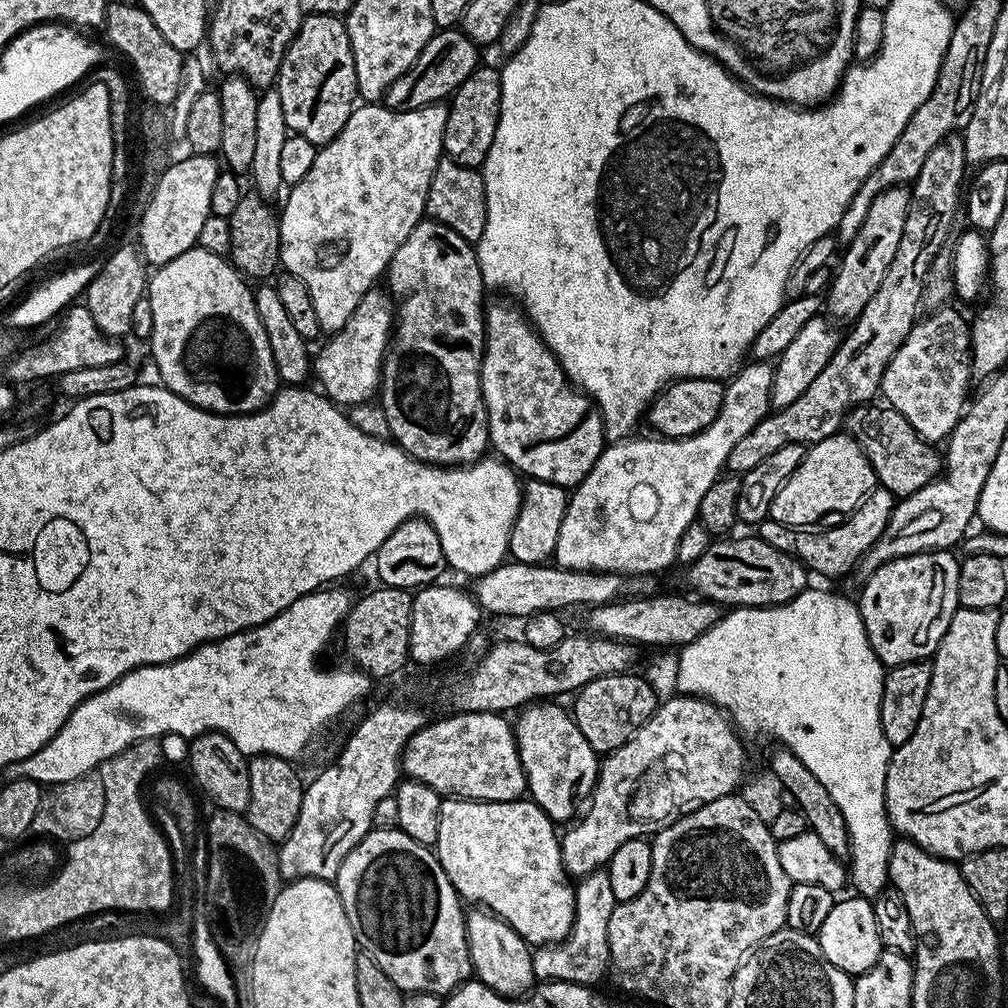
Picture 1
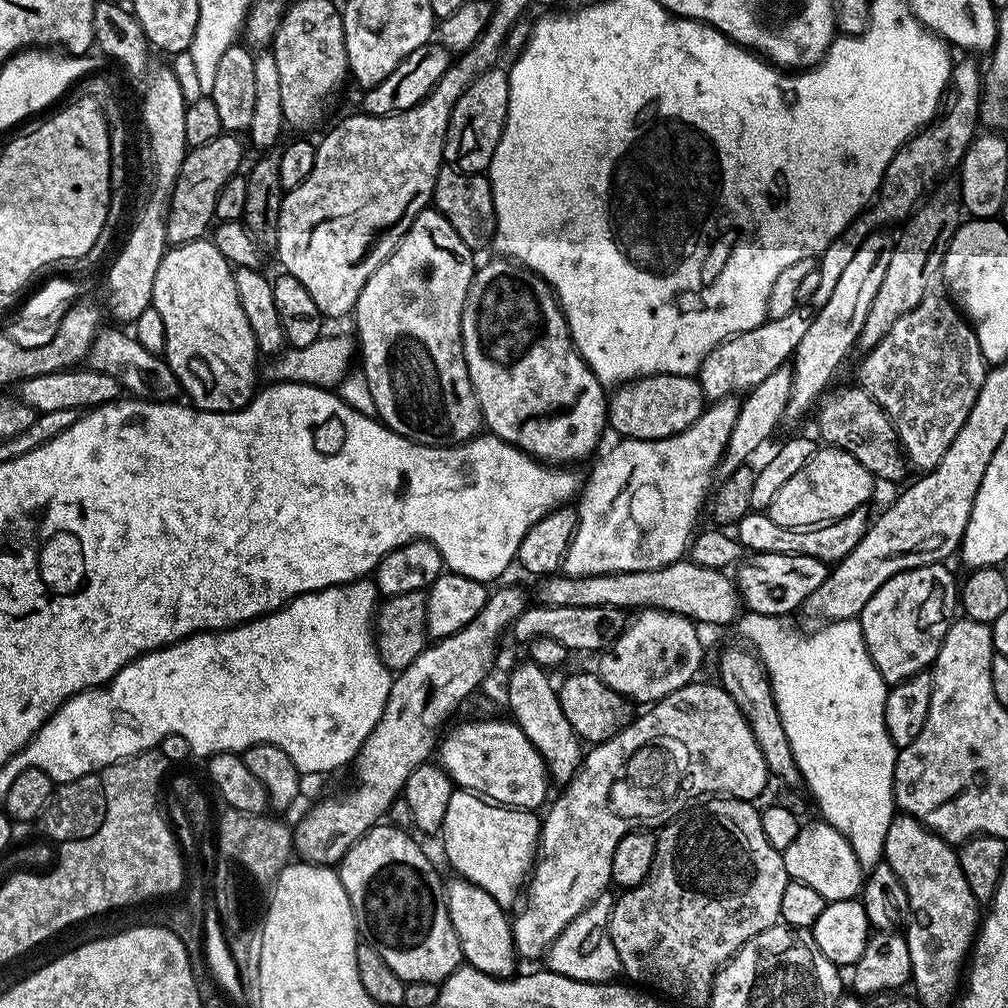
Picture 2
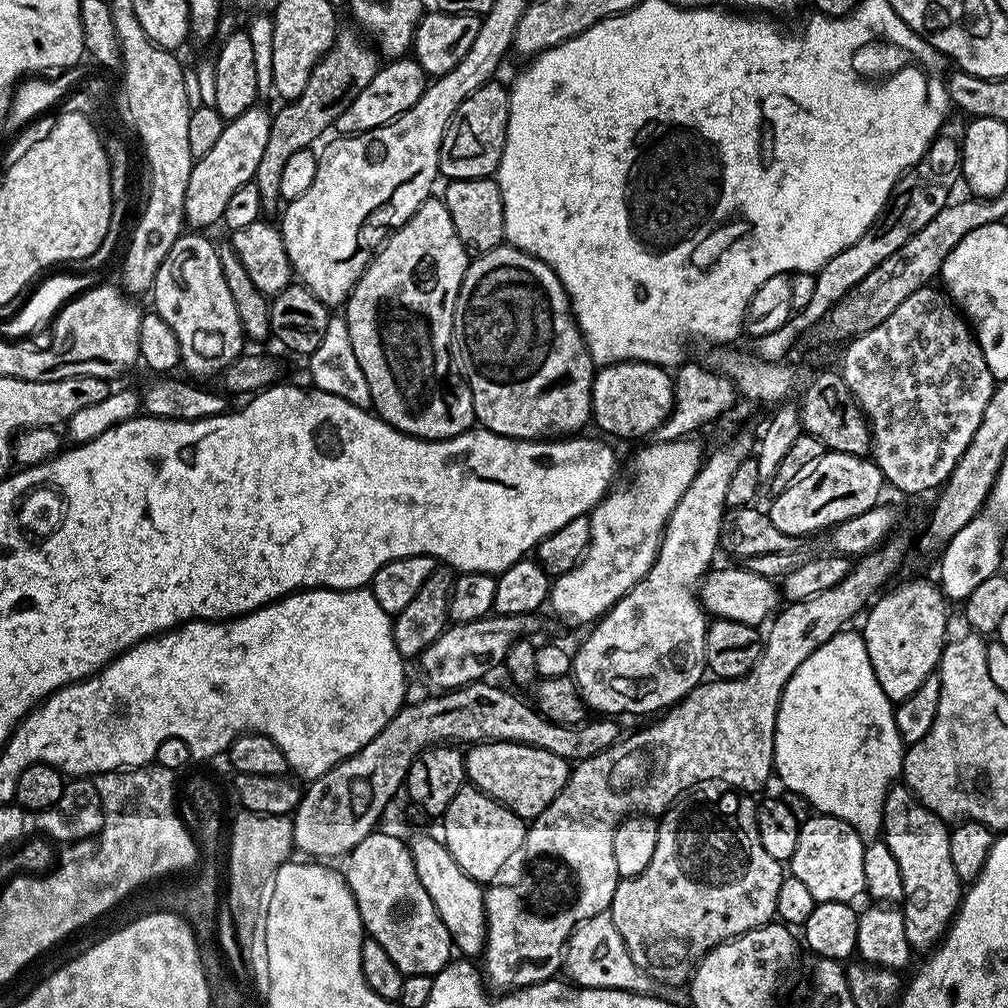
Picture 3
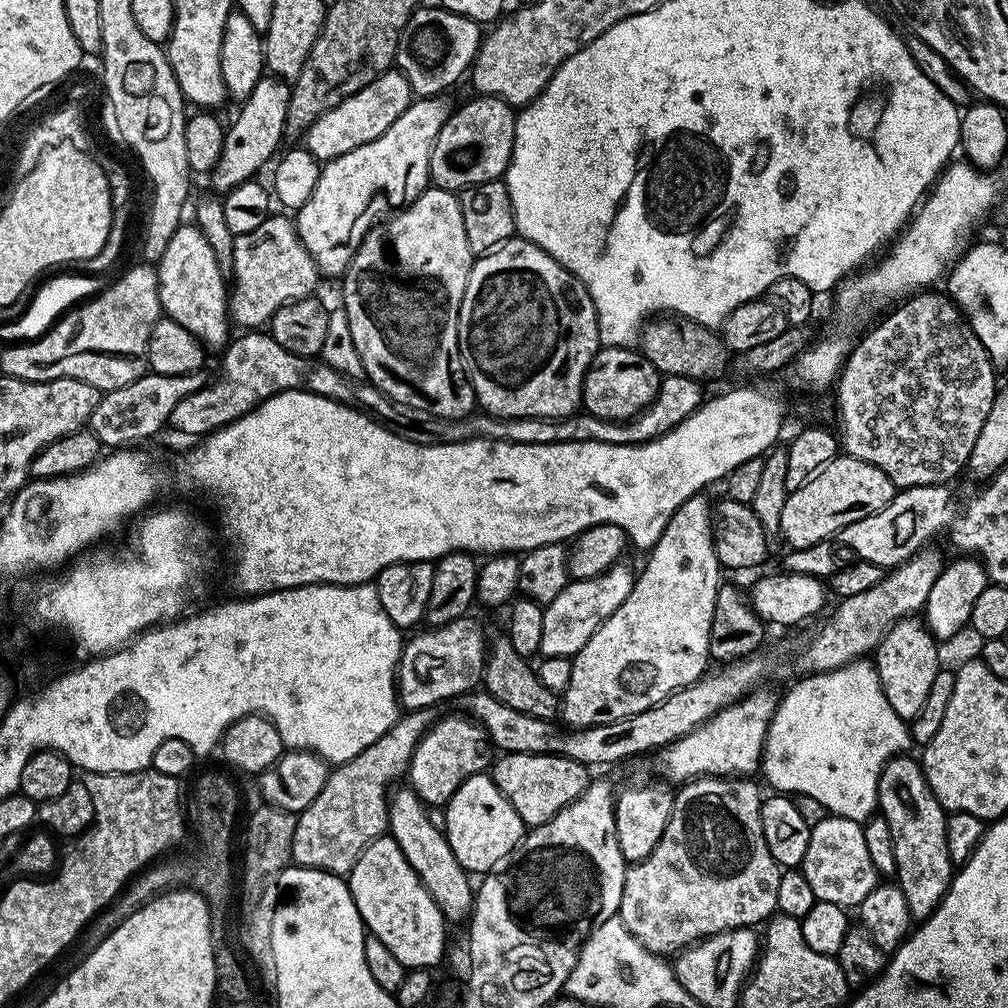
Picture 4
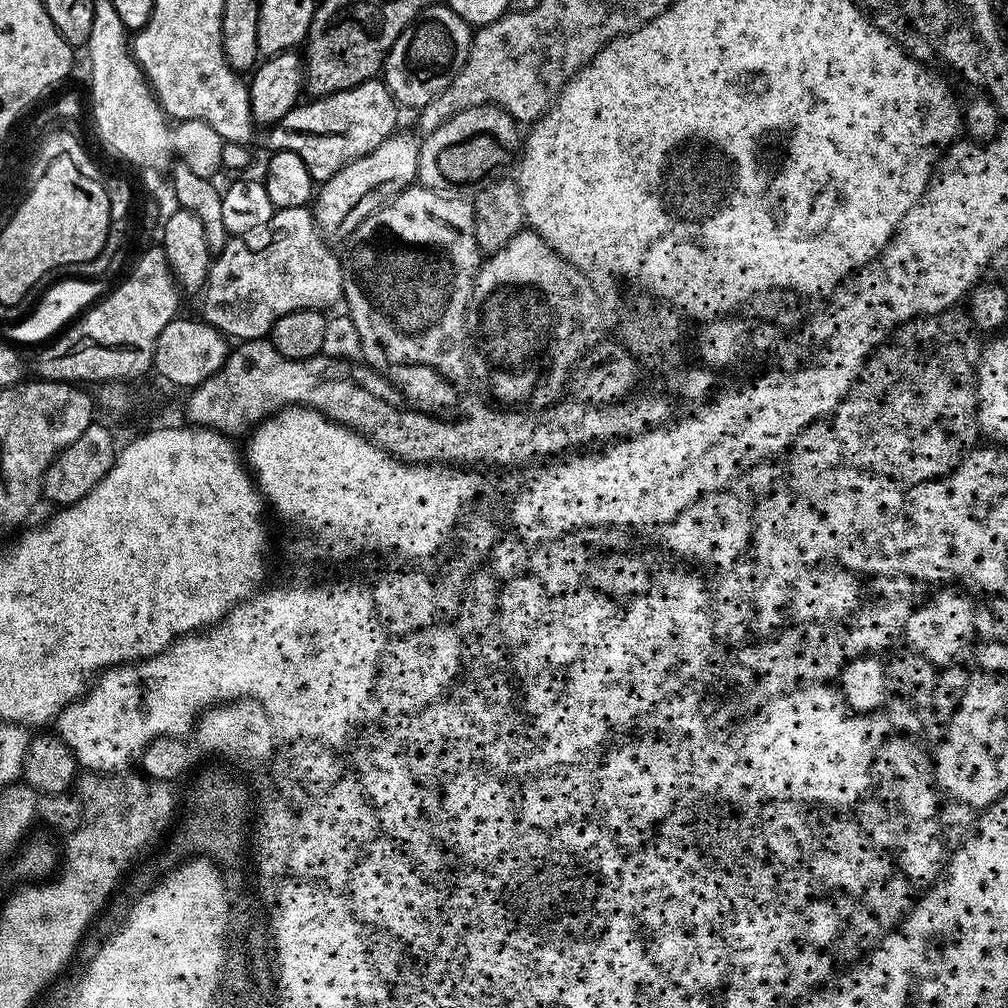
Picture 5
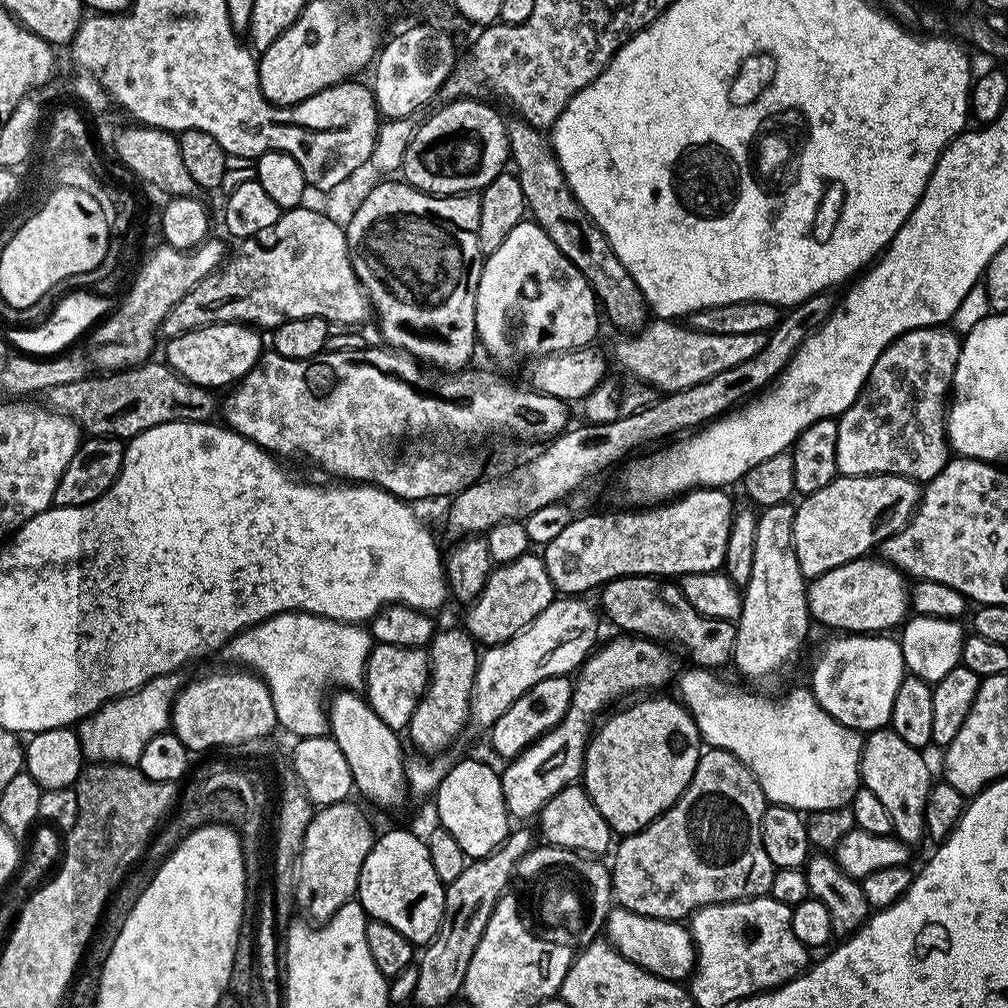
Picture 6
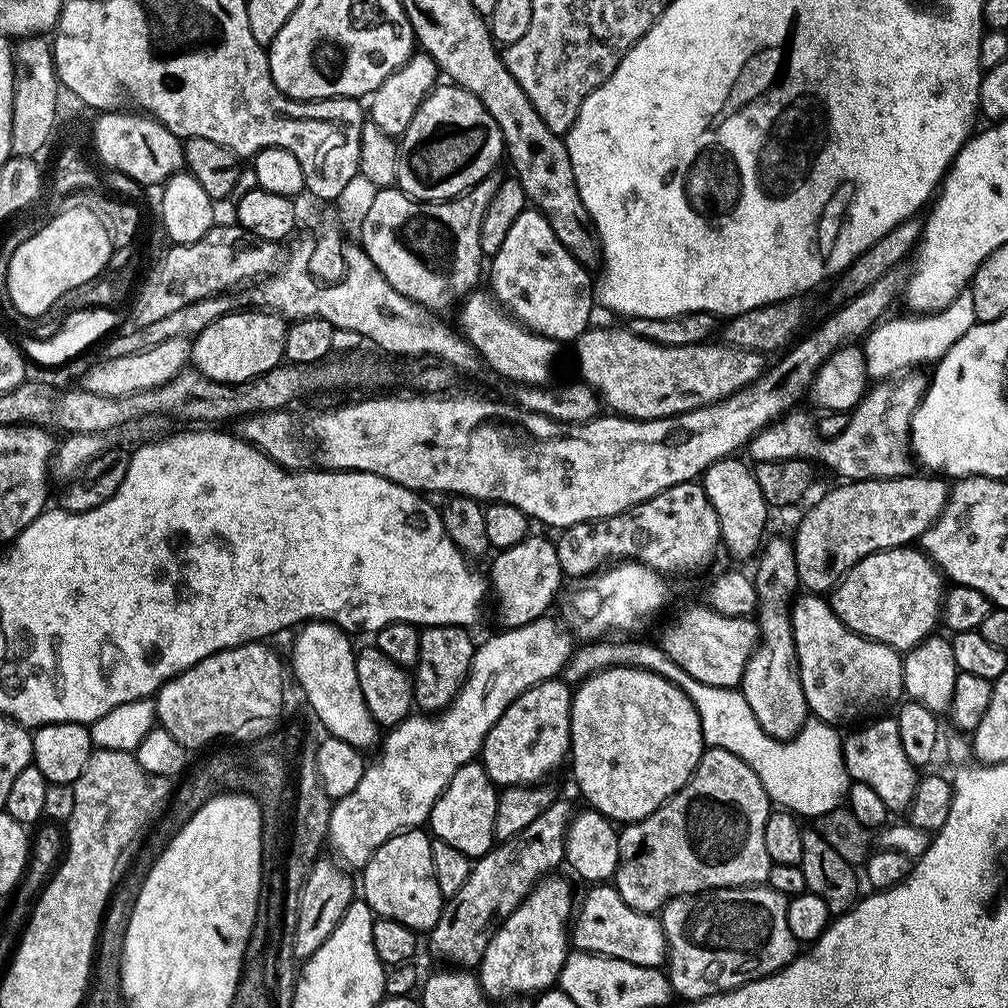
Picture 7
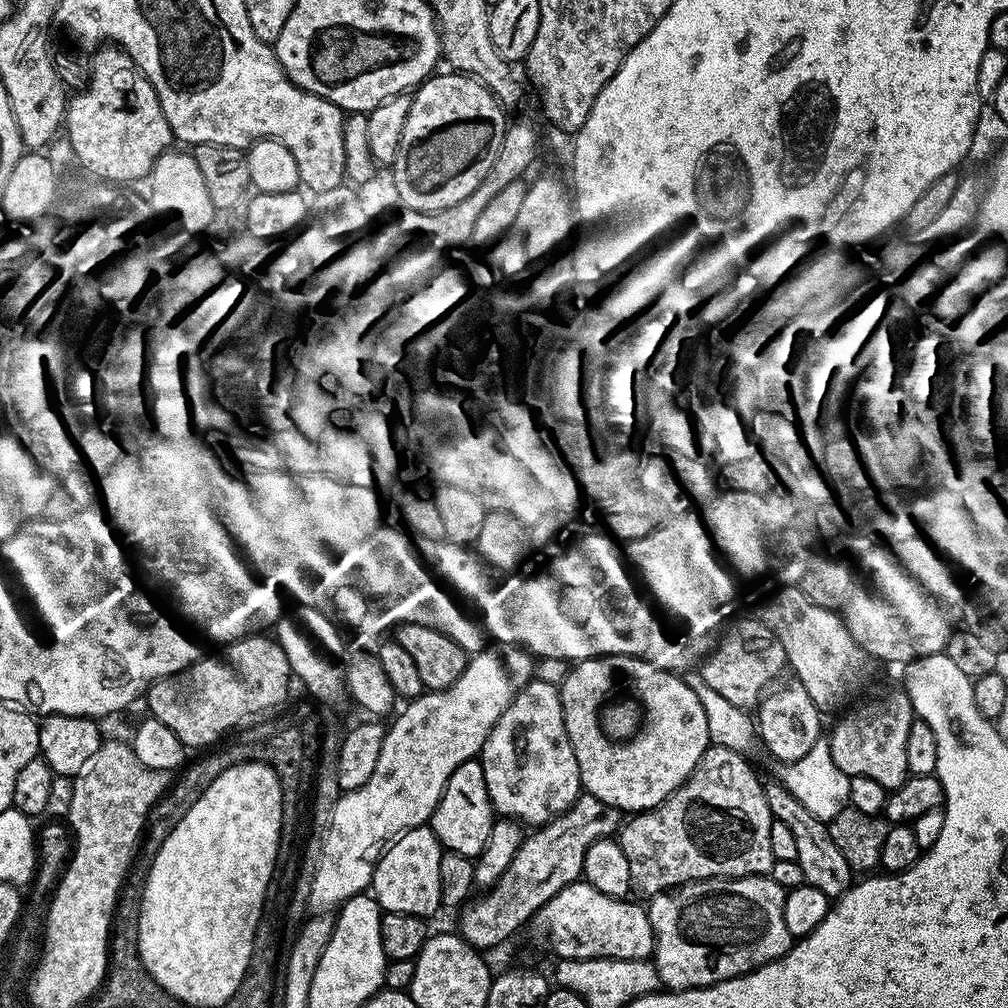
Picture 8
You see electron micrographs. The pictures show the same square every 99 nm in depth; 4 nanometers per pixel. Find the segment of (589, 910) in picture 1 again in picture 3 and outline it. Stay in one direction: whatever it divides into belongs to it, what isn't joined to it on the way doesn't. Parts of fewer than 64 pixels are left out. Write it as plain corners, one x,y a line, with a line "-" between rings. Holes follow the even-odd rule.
611,911
594,914
594,918
582,922
572,931
563,967
566,972
568,968
567,979
581,988
613,988
645,994
654,988
654,982
640,971
634,958
630,958
630,950
626,950
626,942
622,942
622,934
618,934
618,926
614,926

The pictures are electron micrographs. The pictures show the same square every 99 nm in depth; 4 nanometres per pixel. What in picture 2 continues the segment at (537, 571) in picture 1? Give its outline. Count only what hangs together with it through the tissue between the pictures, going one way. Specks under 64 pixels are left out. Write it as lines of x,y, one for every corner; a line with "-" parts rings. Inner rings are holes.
681,558
665,568
654,570
638,570
637,572
615,572
614,574
598,574
597,576
566,576
557,574
547,577
540,588
539,599
545,604
554,606
590,606
591,608
605,607
609,610
643,610
657,608
663,612
673,612
685,616
687,620
697,625
728,624
737,619
742,612
740,593
736,590
736,581
727,571
719,568
707,568
692,563
691,559

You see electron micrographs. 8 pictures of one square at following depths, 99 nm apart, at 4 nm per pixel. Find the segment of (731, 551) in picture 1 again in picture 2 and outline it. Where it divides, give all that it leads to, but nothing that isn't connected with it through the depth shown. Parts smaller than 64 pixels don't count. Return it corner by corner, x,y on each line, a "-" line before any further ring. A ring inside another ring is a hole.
755,553
751,558
735,565
734,579
740,593
743,607
748,612
763,616
787,617
787,612
803,609
806,598
826,582
830,568
818,558
806,554
762,554

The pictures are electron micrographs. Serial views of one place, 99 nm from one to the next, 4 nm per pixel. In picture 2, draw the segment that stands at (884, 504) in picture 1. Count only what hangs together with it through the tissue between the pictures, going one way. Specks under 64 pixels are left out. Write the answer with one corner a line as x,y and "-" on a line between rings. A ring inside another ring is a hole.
862,507
842,518
829,520
827,524
818,524
814,528
778,526
778,522
770,519
767,512
751,511
741,518
739,524
735,525
734,535
741,546
752,554
758,552
762,554
806,554
810,558
818,558
826,565
834,566
842,558
846,558
846,554
850,554
850,550
854,550
858,542
862,542
870,523
868,511
867,507

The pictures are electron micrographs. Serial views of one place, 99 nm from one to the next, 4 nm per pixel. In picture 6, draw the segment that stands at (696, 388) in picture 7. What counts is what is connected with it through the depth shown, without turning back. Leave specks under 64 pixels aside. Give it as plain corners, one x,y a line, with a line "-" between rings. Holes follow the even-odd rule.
656,318
639,332
620,338
624,340
616,344
616,360
624,367
621,369
627,375
667,394
706,382
706,378
714,378
714,374
722,374
722,370
730,370
730,366
738,366
738,362
746,362
746,358
754,358
766,342
765,333
762,332
706,334
690,326
684,325
683,328
680,324
683,323

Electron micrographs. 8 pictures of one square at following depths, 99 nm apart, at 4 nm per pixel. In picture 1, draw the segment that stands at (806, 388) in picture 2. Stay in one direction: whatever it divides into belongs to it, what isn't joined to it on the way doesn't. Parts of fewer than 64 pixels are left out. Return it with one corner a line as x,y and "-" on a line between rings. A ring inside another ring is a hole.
901,186
886,190
874,198
866,219
862,226
858,226
858,234
854,234
854,238
843,249
844,257
843,252
839,257
840,269
834,272
826,289
826,312
829,317
837,316
840,320
851,322
862,314
866,302
874,298
874,290
882,286
882,278
886,278
886,270
890,270
890,262
894,262
898,242
902,242
902,229
906,226
911,197
911,191

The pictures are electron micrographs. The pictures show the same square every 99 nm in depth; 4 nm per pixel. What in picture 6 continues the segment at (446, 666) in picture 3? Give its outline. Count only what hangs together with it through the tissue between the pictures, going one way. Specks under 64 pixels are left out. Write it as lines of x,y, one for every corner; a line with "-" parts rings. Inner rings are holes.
373,643
372,652
368,656
368,666
364,669
364,688
368,705
386,722
386,726
397,730
407,729
410,718
423,698
425,690
430,683
430,656
424,648
403,648
402,646
390,646
389,644

